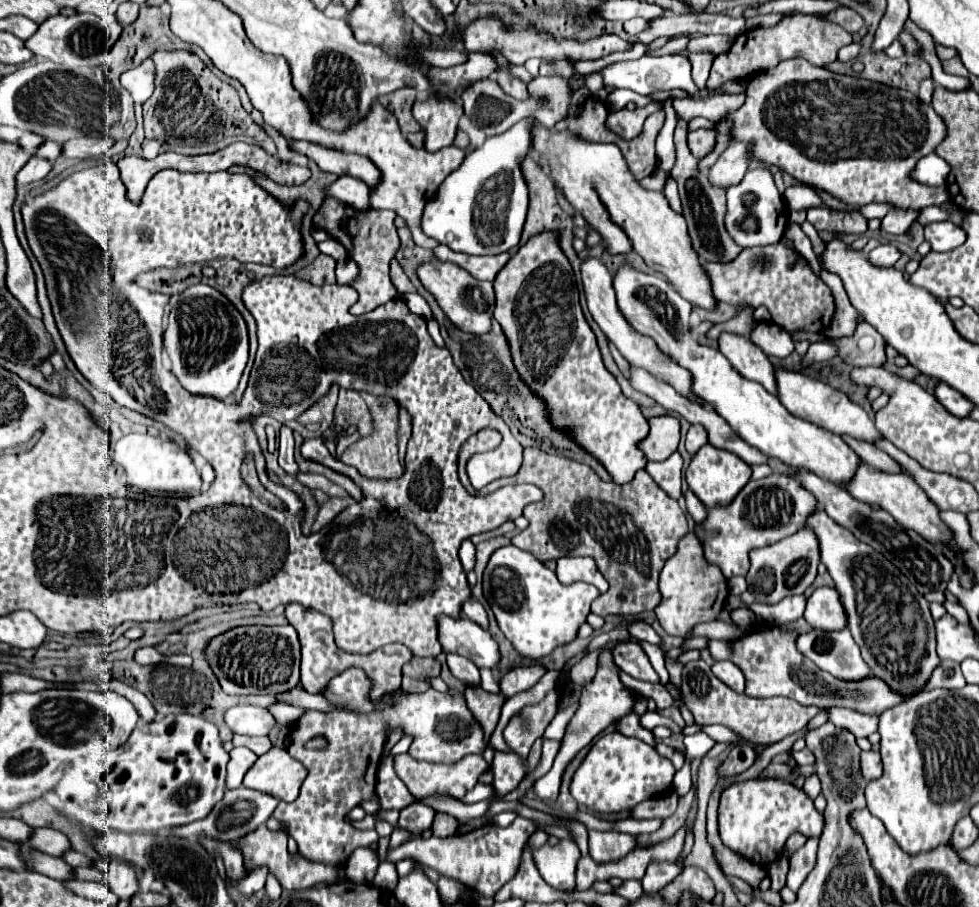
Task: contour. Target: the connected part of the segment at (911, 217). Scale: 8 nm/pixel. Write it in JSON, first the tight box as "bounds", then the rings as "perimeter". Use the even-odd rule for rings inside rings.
{"bounds":[881,208,917,234],"perimeter":[[[891,208],[889,214],[883,218],[881,230],[887,234],[897,234],[897,232],[905,232],[909,228],[909,224],[913,224],[917,218],[917,210],[899,210],[899,208]]]}

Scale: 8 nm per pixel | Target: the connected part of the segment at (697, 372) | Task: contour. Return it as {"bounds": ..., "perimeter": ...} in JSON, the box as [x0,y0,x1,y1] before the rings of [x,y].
{"bounds":[613,266,861,486],"perimeter":[[[621,266],[613,278],[613,288],[617,292],[619,310],[629,324],[637,332],[651,336],[667,356],[693,374],[693,392],[709,402],[743,442],[751,444],[769,458],[777,458],[789,468],[807,468],[823,480],[847,486],[847,480],[855,476],[861,464],[859,456],[851,452],[851,446],[847,446],[841,436],[791,416],[791,412],[779,404],[779,398],[771,396],[761,384],[743,380],[719,350],[697,344],[697,340],[689,334],[691,304],[681,298],[665,278]]]}

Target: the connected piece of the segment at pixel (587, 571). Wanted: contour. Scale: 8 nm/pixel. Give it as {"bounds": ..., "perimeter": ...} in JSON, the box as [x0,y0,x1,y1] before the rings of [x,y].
{"bounds":[555,558,607,592],"perimeter":[[[559,558],[555,572],[563,584],[571,584],[571,582],[581,580],[581,582],[597,586],[599,592],[607,590],[607,580],[597,570],[597,566],[591,558]]]}

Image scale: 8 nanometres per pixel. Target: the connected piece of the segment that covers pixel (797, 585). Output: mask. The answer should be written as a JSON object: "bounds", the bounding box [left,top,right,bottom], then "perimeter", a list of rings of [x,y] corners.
{"bounds":[745,528,819,604],"perimeter":[[[801,528],[799,532],[795,532],[789,538],[783,538],[777,544],[753,550],[749,558],[751,558],[751,568],[745,576],[749,586],[747,590],[755,596],[757,602],[775,604],[785,596],[803,594],[805,588],[815,580],[817,566],[819,566],[819,544],[811,528],[809,530]]]}

